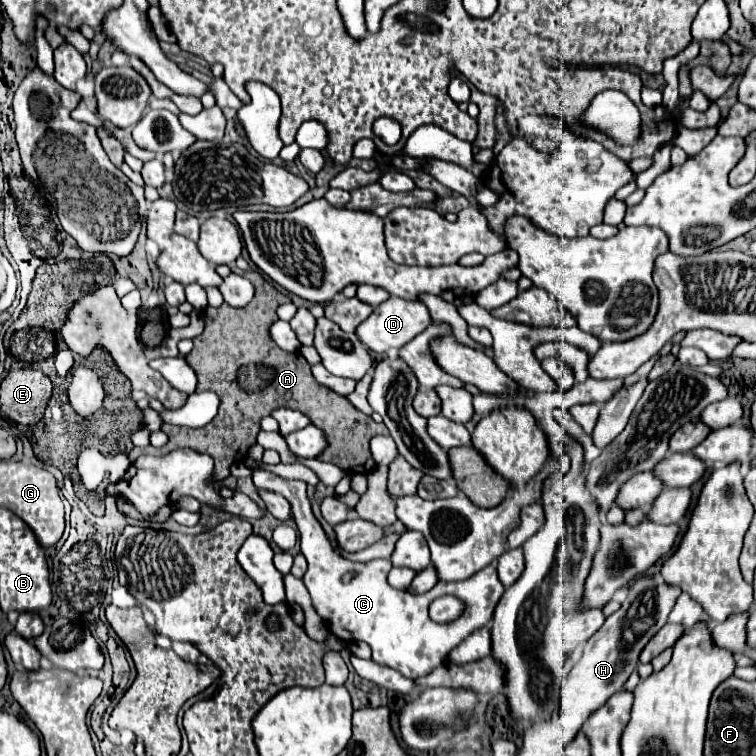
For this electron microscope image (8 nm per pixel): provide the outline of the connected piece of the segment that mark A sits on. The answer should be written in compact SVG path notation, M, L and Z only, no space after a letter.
M232 267L232 273L240 273L242 277L248 277L250 283L254 283L256 295L254 299L242 307L242 309L234 309L230 305L220 305L220 307L206 307L202 311L204 317L204 333L194 337L194 349L190 355L186 355L188 365L194 369L196 377L198 377L198 385L196 391L214 391L220 397L220 409L218 415L202 429L188 429L188 427L174 427L174 425L164 425L162 431L168 435L168 443L164 447L158 447L156 451L148 451L147 454L144 449L134 447L129 453L131 462L134 462L139 456L146 455L166 455L178 447L190 447L198 453L208 453L214 459L214 481L222 481L230 475L230 465L234 463L242 463L248 457L248 449L256 443L256 435L260 431L260 419L270 415L274 409L278 407L290 407L290 409L298 409L304 415L310 417L312 425L316 425L318 429L324 431L328 447L326 451L322 451L322 455L318 455L320 461L326 463L334 463L340 469L348 471L348 473L362 473L368 475L374 469L374 459L370 453L370 439L374 435L388 435L386 425L384 423L376 423L372 417L364 415L362 411L358 411L346 397L330 391L328 387L322 387L320 383L314 381L312 373L310 373L310 365L308 361L300 355L300 353L288 353L282 351L278 345L274 345L270 341L268 335L268 327L270 323L274 323L278 319L276 309L278 305L290 301L286 295L282 295L278 289L274 289L274 285L270 285L258 271L240 271L236 267Z

